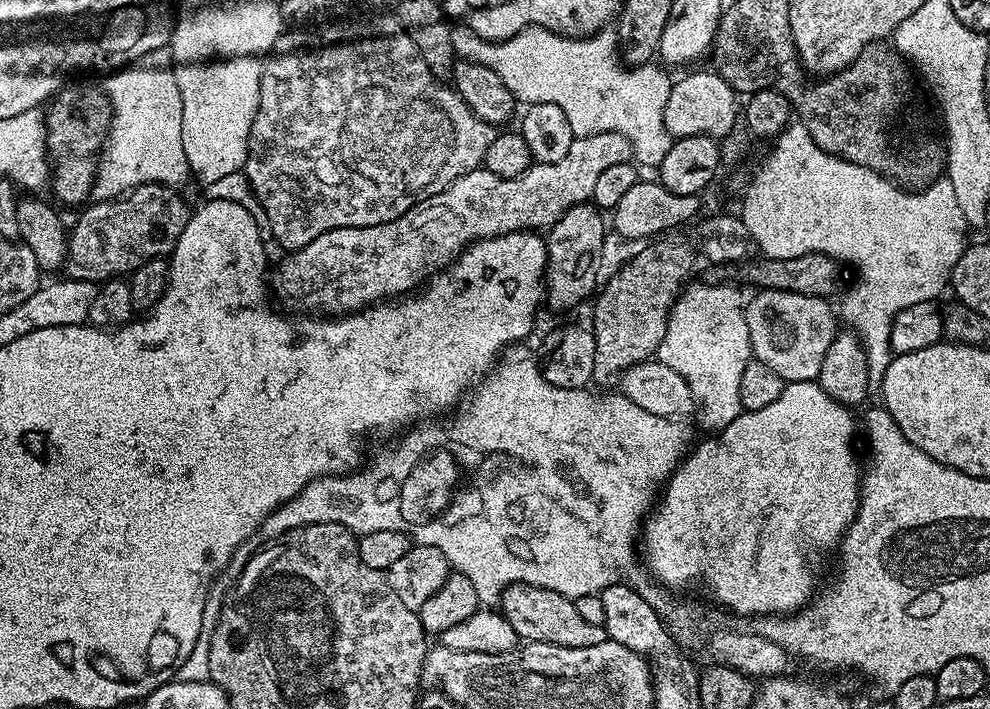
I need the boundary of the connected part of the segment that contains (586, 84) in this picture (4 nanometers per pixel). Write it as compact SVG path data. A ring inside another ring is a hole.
M456 26L452 30L452 41L459 59L490 66L490 70L506 82L506 90L510 90L521 105L556 104L563 108L566 118L572 123L573 137L599 132L622 134L630 142L635 163L640 166L649 164L652 170L659 169L662 158L666 158L666 150L670 150L673 141L666 130L666 98L670 98L673 81L668 80L663 67L655 68L655 63L625 66L618 62L618 37L615 31L601 30L577 38L533 26L523 28L508 40L487 40L475 36L469 28Z

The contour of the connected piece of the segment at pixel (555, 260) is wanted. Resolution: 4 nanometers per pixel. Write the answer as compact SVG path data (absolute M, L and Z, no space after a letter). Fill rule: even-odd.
M591 202L570 206L570 210L547 229L546 304L554 311L564 312L597 291L600 263L604 260L604 216L605 213Z

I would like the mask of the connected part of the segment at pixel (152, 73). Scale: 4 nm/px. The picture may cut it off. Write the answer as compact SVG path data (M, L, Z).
M171 47L154 50L135 64L111 73L105 80L108 81L103 81L102 87L112 107L112 125L98 157L92 196L96 200L115 200L143 184L164 184L167 188L179 189L180 184L190 180L190 173L186 150L182 150L182 94L178 94L178 82L174 78Z

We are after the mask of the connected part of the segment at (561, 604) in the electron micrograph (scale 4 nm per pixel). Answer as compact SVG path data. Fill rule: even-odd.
M511 584L509 588L504 589L499 607L502 609L502 615L516 631L517 637L524 642L589 648L608 639L608 631L604 626L593 626L590 622L585 622L578 614L576 602L554 590L546 590L533 584Z

